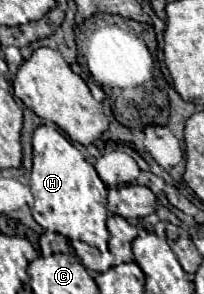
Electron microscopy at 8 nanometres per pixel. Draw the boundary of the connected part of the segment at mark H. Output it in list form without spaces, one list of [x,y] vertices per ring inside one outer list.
[[[39,126],[33,134],[33,170],[29,178],[29,188],[33,194],[33,218],[35,222],[51,232],[59,232],[69,240],[81,240],[89,246],[99,248],[101,252],[108,249],[109,232],[107,222],[107,186],[97,176],[93,164],[55,128],[55,126]]]

